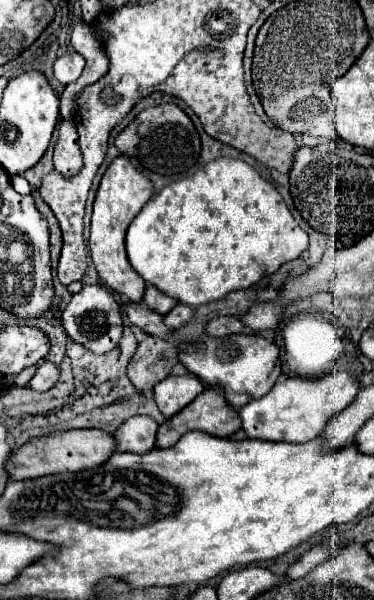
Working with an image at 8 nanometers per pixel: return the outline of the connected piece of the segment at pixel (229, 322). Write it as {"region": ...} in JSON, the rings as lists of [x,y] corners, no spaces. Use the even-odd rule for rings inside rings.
{"region":[[[225,315],[225,317],[215,317],[207,323],[207,335],[211,337],[223,337],[231,333],[243,333],[245,325],[239,317],[235,315]]]}

